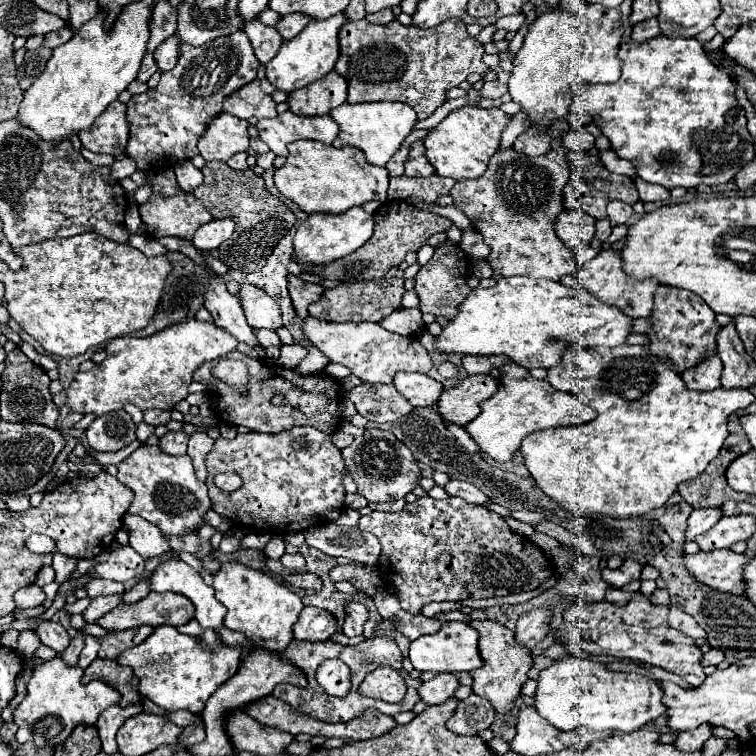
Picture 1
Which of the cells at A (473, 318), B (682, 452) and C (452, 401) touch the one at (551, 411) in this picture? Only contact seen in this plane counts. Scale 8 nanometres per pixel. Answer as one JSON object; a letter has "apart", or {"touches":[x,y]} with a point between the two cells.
{"A":{"touches":[519,365]},"B":{"touches":[562,425]},"C":{"touches":[481,402]}}

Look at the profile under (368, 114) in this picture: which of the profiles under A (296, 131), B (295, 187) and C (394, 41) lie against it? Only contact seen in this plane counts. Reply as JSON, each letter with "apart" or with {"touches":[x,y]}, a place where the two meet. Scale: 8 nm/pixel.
{"A":{"touches":[337,125]},"B":{"touches":[362,154]},"C":{"touches":[388,100]}}

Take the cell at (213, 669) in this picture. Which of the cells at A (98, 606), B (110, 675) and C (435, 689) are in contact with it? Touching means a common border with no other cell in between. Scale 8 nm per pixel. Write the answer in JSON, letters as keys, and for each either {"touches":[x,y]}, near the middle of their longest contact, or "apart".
{"A":"apart","B":{"touches":[129,667]},"C":"apart"}

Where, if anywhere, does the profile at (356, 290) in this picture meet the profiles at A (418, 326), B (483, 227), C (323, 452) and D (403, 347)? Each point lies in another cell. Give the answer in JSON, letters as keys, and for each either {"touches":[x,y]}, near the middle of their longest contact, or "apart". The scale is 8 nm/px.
{"A":{"touches":[389,314]},"B":"apart","C":"apart","D":{"touches":[342,322]}}

